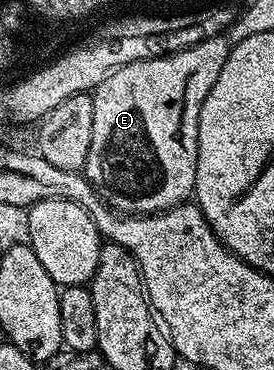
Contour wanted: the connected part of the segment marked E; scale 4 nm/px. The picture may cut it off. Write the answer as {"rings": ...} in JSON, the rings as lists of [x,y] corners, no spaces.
{"rings":[[[214,35],[192,47],[156,59],[133,61],[107,75],[93,92],[93,141],[85,174],[108,207],[120,215],[157,215],[188,202],[195,189],[199,118],[209,89],[221,77],[232,44],[223,35]]]}

